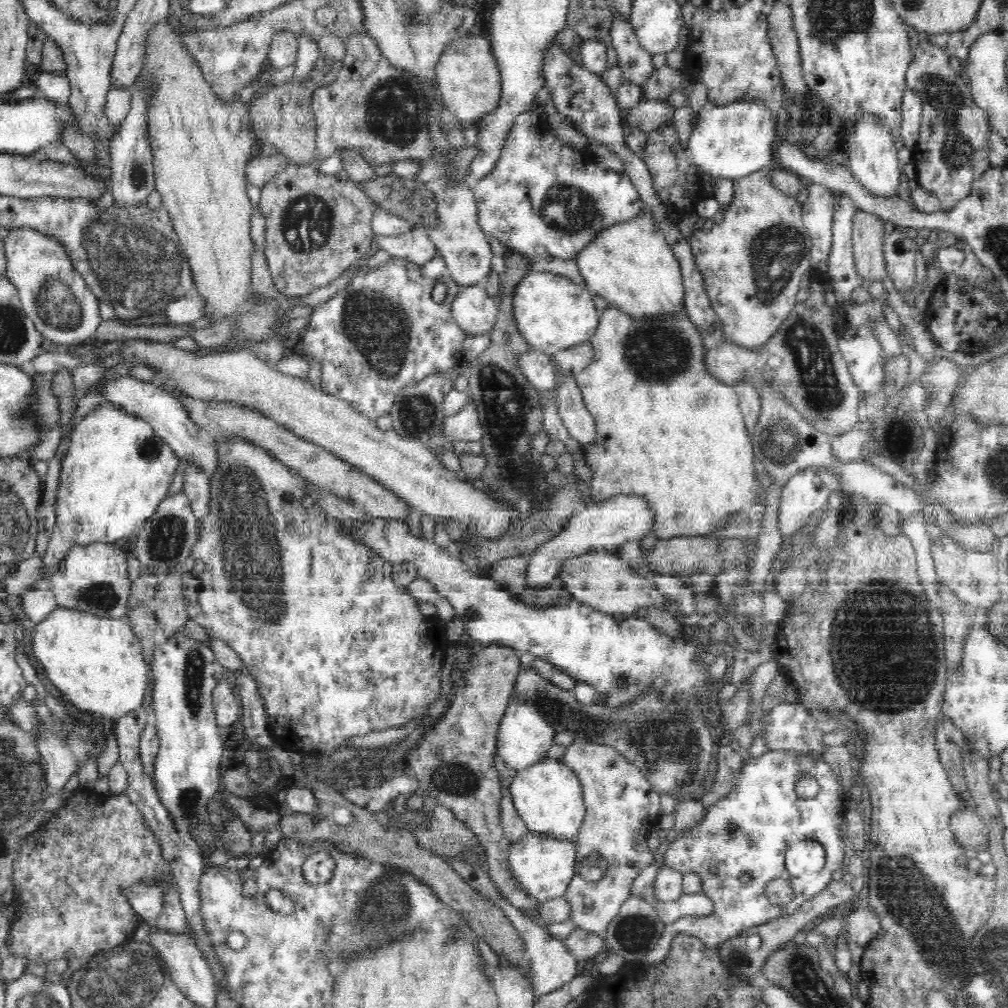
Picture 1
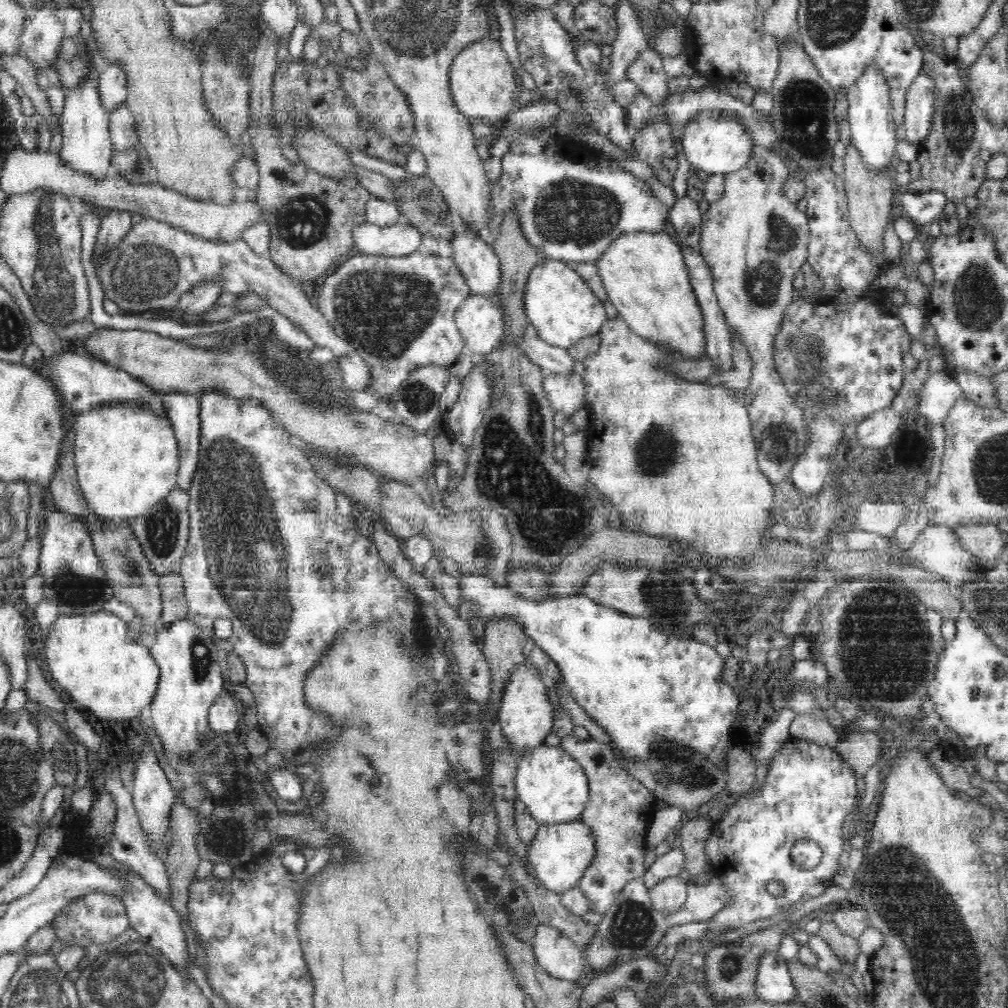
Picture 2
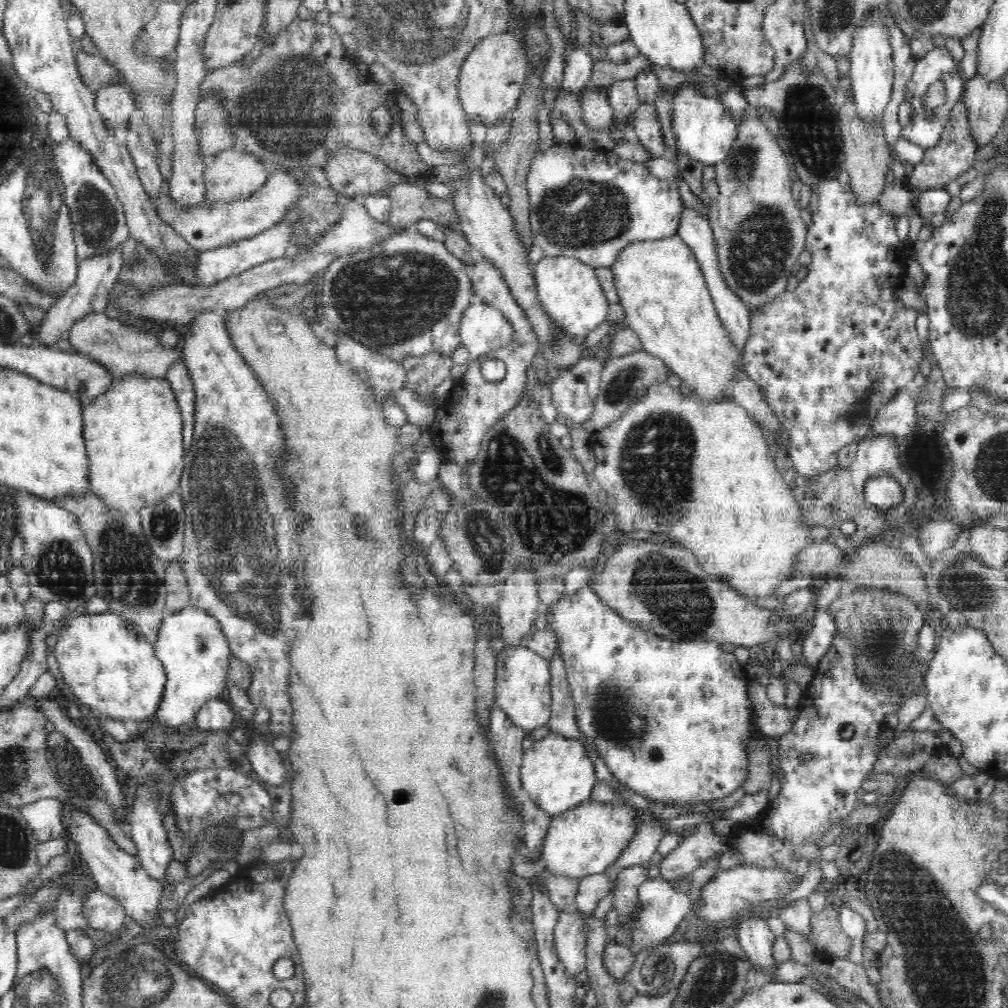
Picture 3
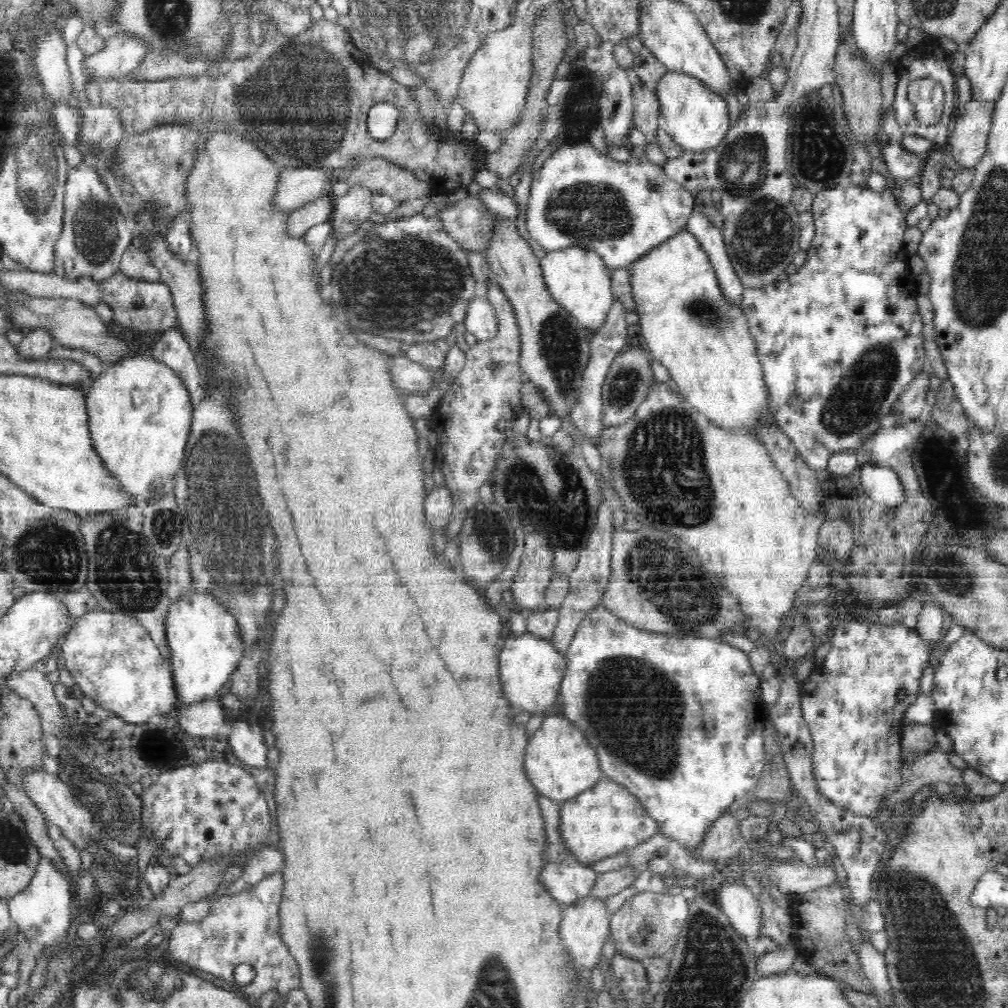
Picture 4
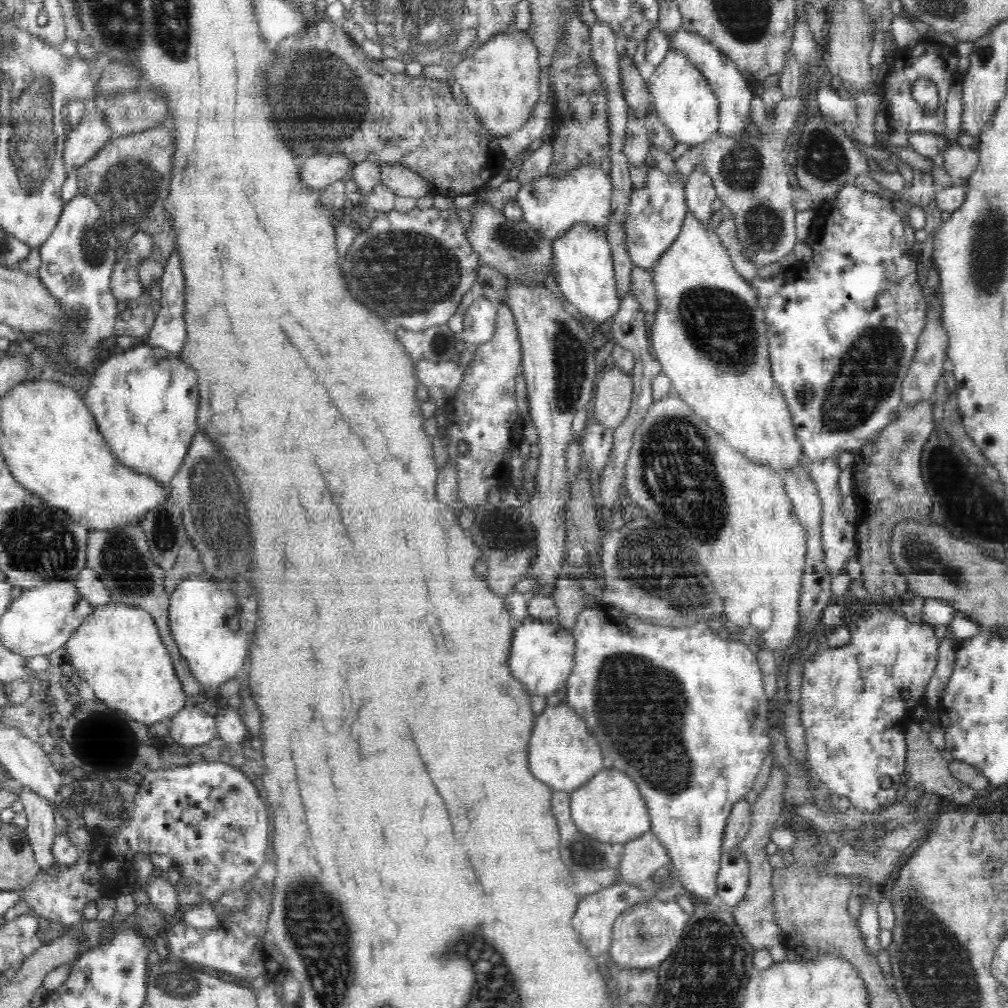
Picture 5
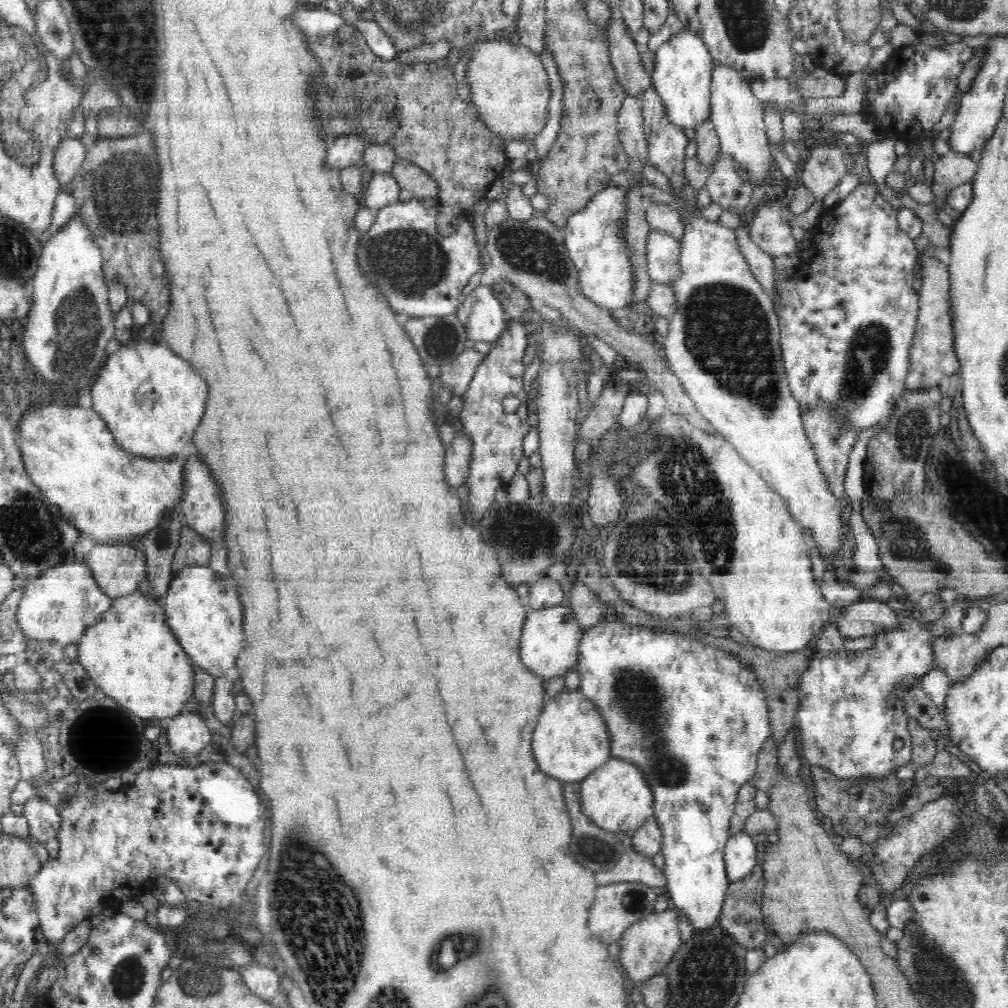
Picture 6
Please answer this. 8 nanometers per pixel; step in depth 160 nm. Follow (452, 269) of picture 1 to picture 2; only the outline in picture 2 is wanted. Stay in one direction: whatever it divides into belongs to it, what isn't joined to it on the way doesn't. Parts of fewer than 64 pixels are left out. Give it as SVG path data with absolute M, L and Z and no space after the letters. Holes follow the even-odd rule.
M464 228L464 234L454 234L450 244L451 255L454 256L473 295L488 298L490 294L494 294L496 288L500 288L502 276L499 256L492 245L476 238L468 228Z

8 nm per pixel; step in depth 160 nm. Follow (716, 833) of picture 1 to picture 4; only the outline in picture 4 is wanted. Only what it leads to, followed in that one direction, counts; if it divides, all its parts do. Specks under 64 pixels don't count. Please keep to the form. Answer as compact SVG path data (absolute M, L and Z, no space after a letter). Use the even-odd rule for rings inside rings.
M848 622L846 626L840 626L840 628L831 631L828 635L827 642L830 643L830 650L828 650L826 658L824 658L821 664L816 665L808 678L802 683L803 696L801 711L808 728L811 730L810 734L813 740L812 771L814 771L814 777L816 777L818 792L826 796L830 802L854 814L873 816L882 807L884 800L889 798L890 794L903 784L900 746L900 733L904 726L903 717L922 691L924 672L928 668L932 651L935 650L935 642L928 642L921 634L912 632L906 625L888 625L880 622L878 624L870 624L870 622ZM900 688L906 690L906 696L902 700L898 700L897 693Z

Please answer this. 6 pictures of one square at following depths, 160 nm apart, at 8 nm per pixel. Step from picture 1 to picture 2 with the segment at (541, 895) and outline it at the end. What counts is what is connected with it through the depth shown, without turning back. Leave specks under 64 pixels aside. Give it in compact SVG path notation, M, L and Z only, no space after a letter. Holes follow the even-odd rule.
M582 817L562 824L539 826L535 838L529 842L527 848L527 857L535 879L545 889L556 893L563 893L577 886L579 880L586 874L587 868L592 866L596 854L598 849L594 829Z

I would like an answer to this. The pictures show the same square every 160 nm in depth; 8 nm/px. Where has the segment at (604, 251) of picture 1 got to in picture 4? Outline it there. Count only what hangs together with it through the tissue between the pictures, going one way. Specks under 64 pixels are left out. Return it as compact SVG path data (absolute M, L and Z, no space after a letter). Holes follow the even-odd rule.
M687 231L680 232L646 256L630 263L627 269L630 271L629 282L636 303L634 311L639 316L636 330L648 344L651 358L668 369L682 398L726 432L746 433L758 439L763 436L761 429L765 430L762 426L776 429L778 424L774 407L770 403L770 392L767 392L756 341L751 336L746 313L742 305L731 302L724 294L714 265L698 237Z

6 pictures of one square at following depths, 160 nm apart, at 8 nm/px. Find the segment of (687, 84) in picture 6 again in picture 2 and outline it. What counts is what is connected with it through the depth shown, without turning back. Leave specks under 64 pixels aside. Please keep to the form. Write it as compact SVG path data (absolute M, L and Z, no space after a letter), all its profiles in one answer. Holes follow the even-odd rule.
M704 110L683 127L683 146L686 157L693 168L710 175L728 175L736 172L748 162L754 140L750 131L740 123L738 117L719 110Z

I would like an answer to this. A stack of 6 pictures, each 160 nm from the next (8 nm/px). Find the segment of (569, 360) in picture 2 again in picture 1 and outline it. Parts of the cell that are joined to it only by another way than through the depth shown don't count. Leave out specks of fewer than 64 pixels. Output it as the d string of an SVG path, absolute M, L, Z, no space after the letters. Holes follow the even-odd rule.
M558 372L557 378L557 409L569 437L578 441L581 447L584 444L592 444L597 436L596 423L584 404L576 377L563 378Z

